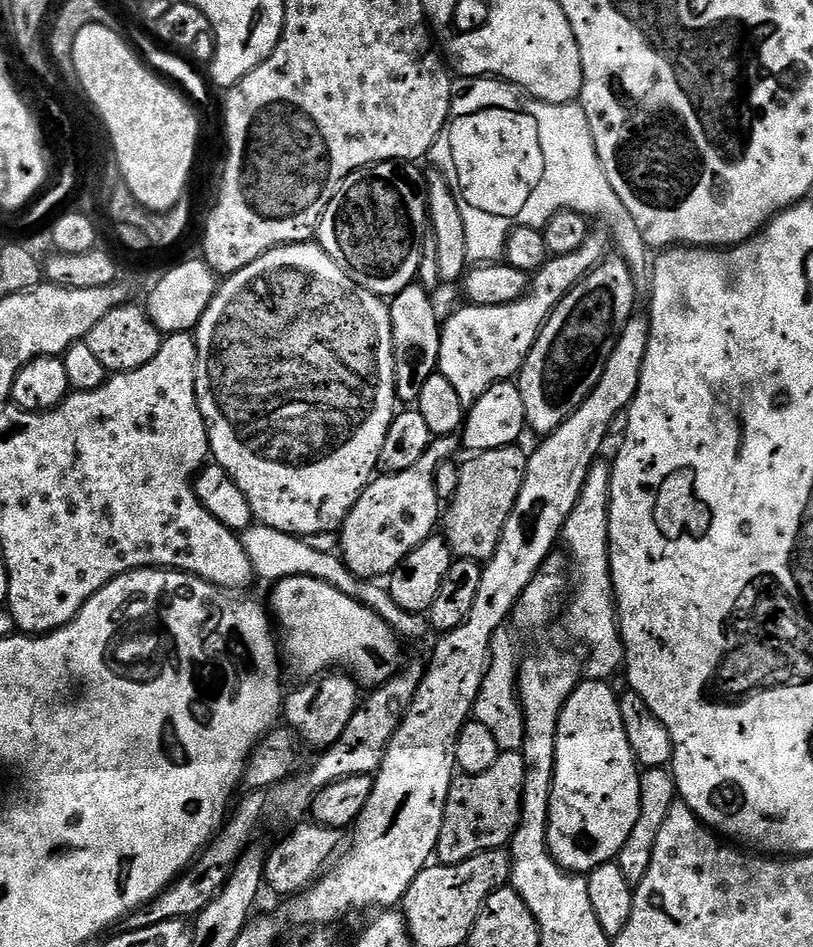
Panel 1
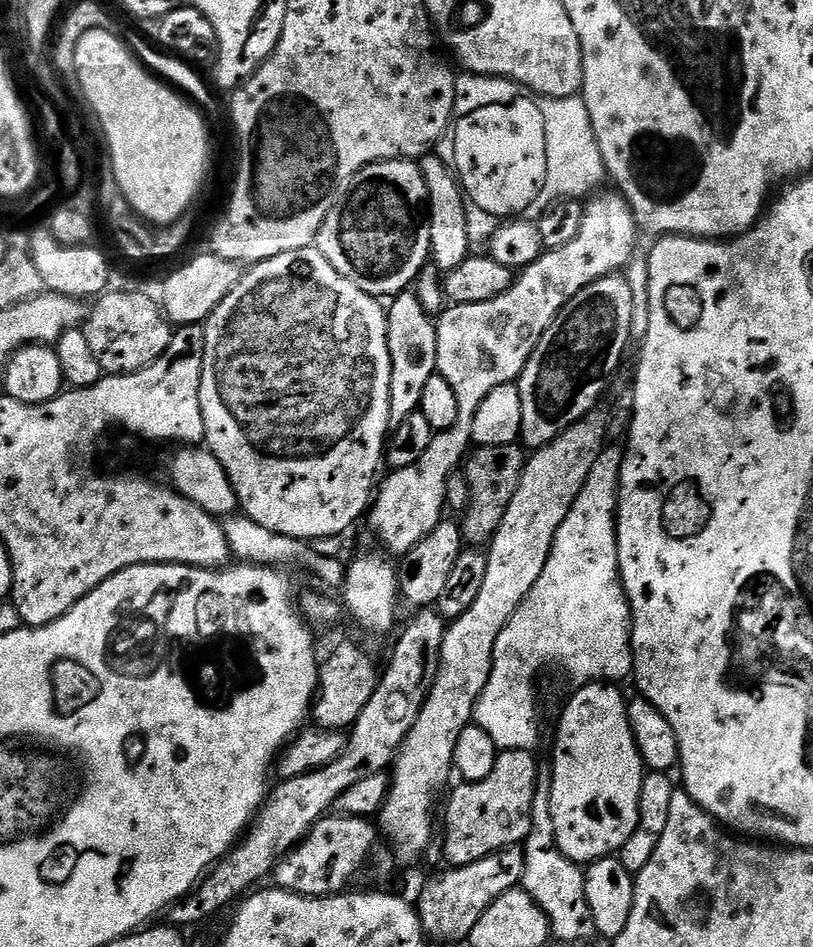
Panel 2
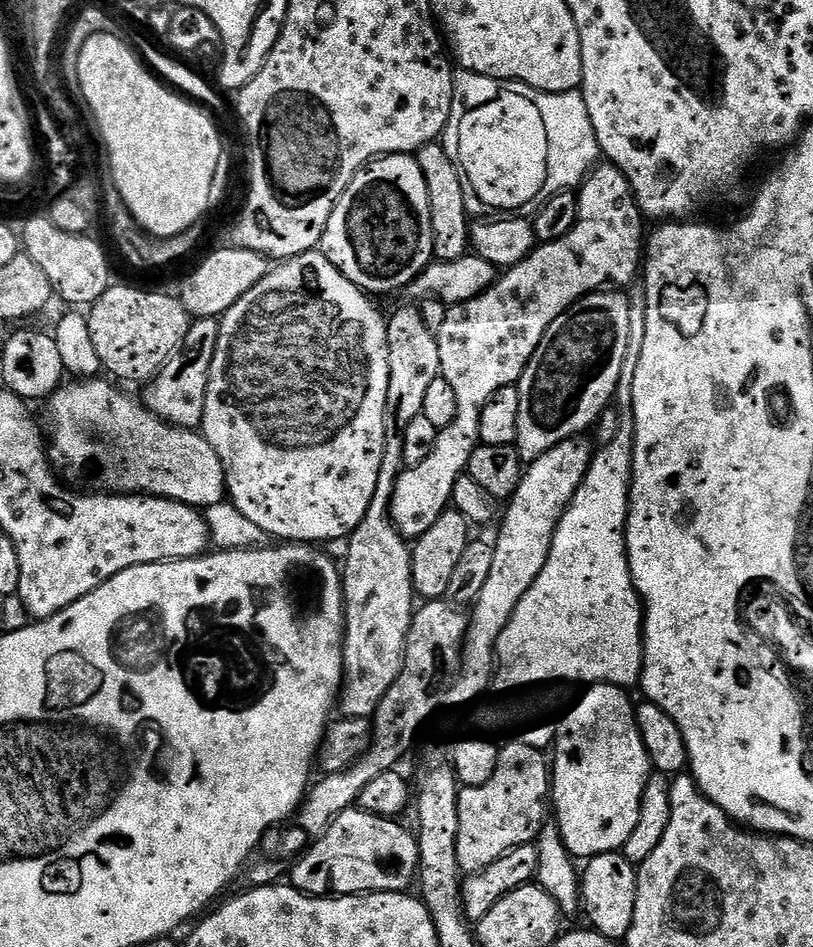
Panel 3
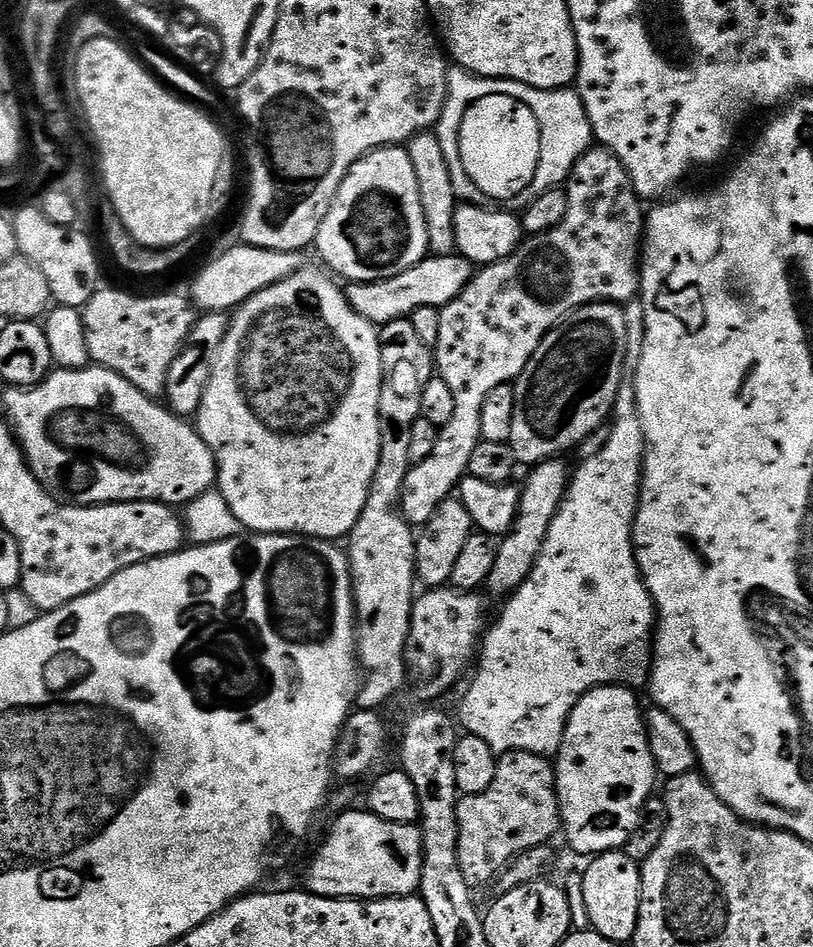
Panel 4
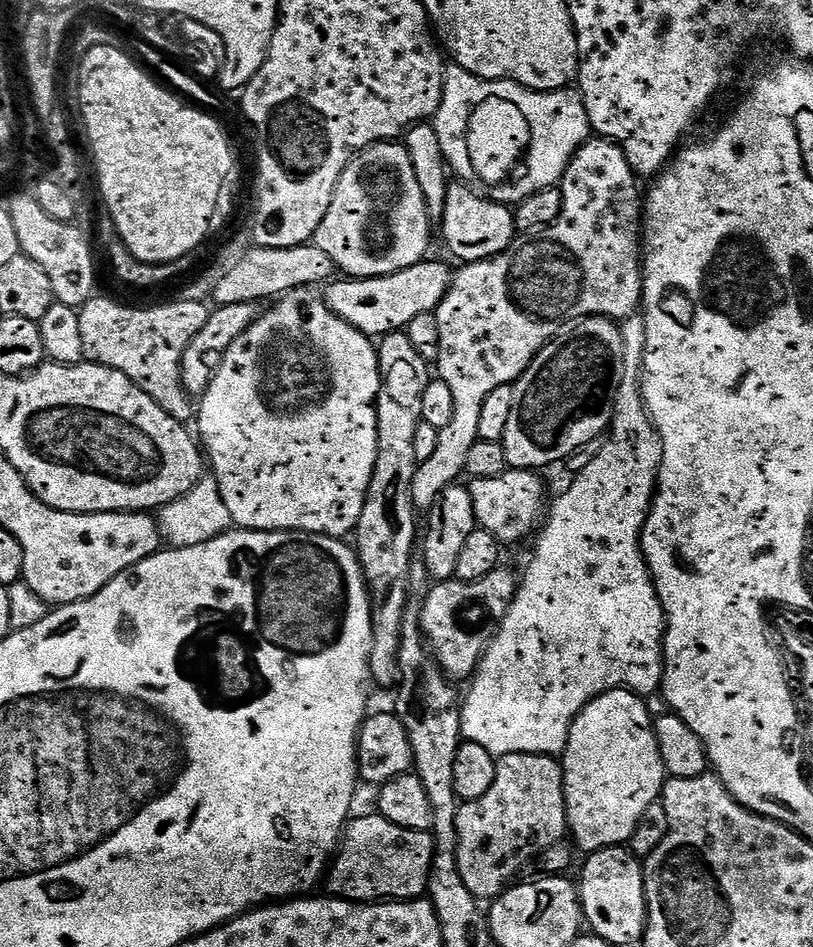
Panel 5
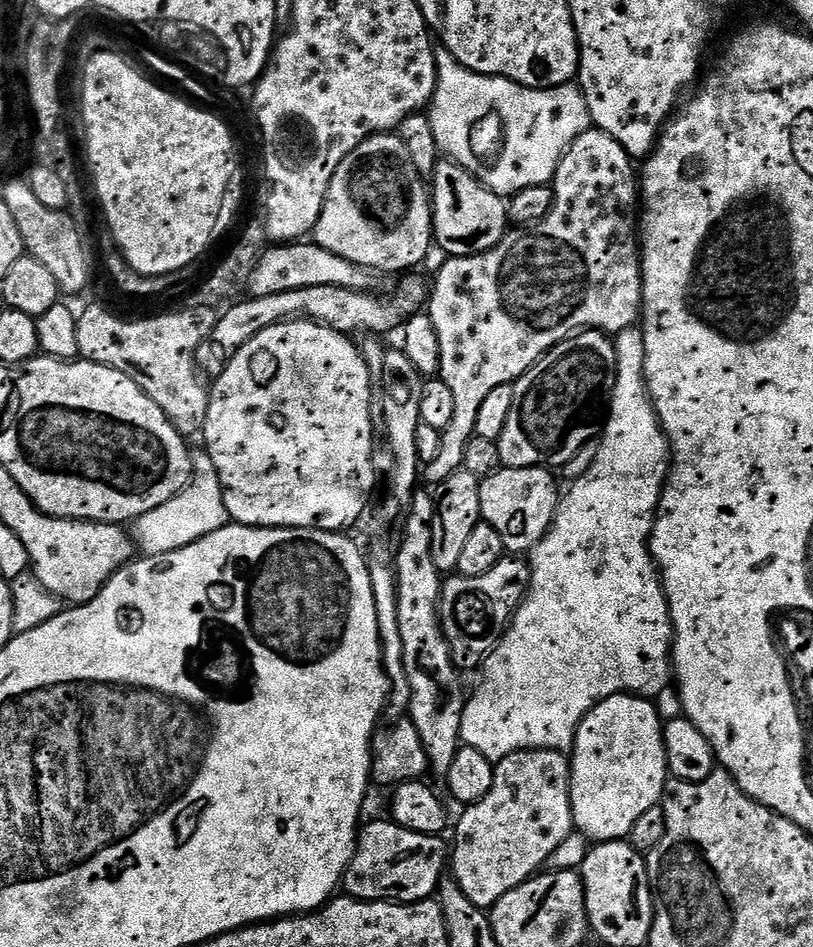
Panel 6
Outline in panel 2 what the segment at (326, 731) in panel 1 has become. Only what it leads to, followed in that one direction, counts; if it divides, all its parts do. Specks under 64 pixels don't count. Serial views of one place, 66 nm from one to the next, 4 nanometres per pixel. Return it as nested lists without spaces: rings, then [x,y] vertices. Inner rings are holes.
[[[340,644],[336,653],[320,664],[318,691],[313,699],[310,716],[319,727],[333,730],[348,730],[356,723],[358,714],[362,714],[362,706],[370,702],[370,694],[374,694],[378,668],[376,664],[356,644]]]

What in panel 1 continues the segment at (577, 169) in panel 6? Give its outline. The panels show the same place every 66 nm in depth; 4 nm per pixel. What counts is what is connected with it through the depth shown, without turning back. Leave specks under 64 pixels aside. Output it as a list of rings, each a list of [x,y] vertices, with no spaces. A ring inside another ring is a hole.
[[[590,234],[574,254],[549,258],[531,277],[528,293],[521,300],[506,306],[468,304],[443,321],[438,371],[454,385],[454,390],[458,390],[465,406],[482,398],[490,386],[512,380],[519,373],[552,310],[609,252],[606,237]],[[441,436],[433,439],[426,454],[422,454],[422,458],[418,458],[418,462],[410,466],[410,470],[377,475],[371,484],[365,486],[364,492],[350,510],[350,514],[338,532],[339,555],[344,557],[344,565],[353,575],[360,577],[361,580],[375,580],[391,576],[392,571],[404,561],[406,554],[414,550],[414,546],[426,542],[426,538],[437,531],[442,520],[442,501],[438,498],[436,489],[436,468],[453,459],[456,444],[458,448],[456,436]]]

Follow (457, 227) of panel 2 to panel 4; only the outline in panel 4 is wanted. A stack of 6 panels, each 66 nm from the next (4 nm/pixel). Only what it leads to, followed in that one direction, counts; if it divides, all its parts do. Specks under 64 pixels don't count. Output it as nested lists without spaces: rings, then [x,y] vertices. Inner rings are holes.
[[[435,131],[419,132],[408,141],[406,147],[414,174],[418,177],[418,194],[422,194],[422,210],[426,214],[428,251],[433,256],[451,256],[456,252],[454,238],[454,214],[458,207],[456,184],[452,181],[452,168],[448,165],[446,145]]]

